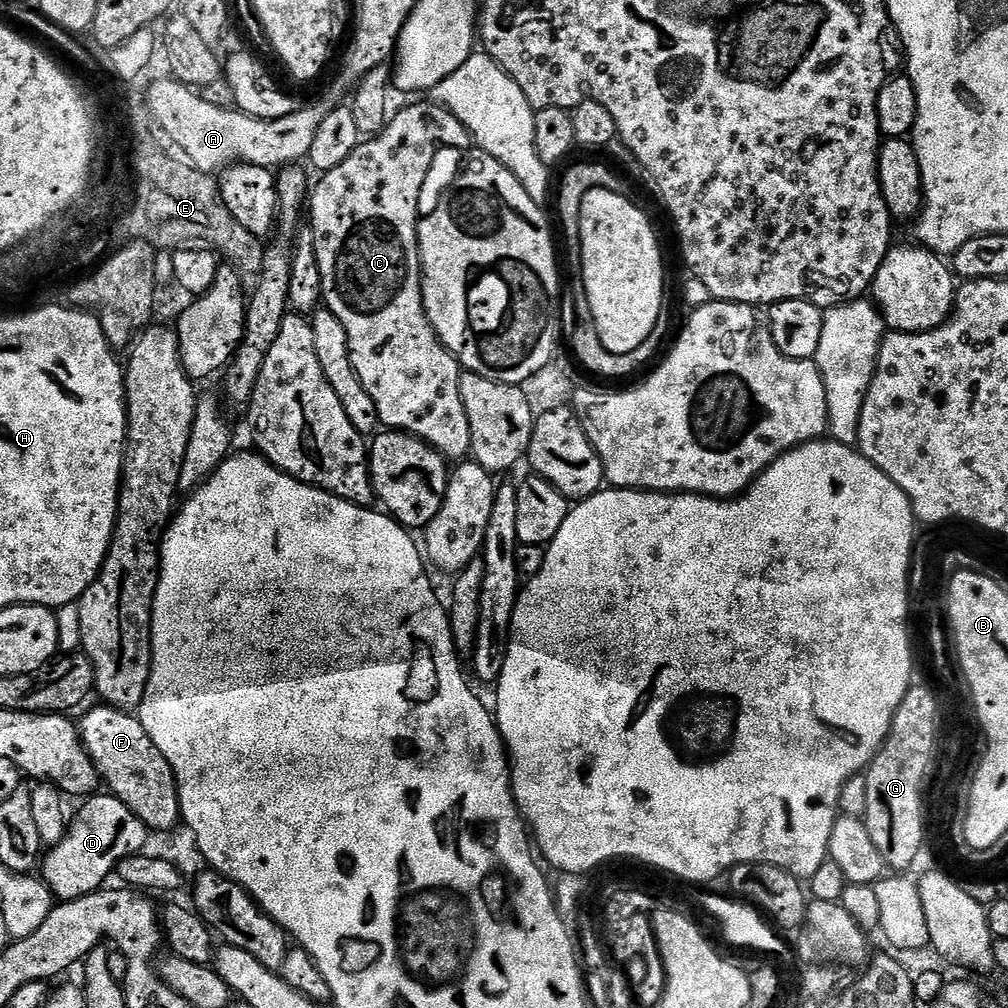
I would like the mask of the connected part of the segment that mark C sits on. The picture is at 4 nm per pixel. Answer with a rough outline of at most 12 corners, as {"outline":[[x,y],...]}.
{"outline":[[412,104],[310,192],[323,303],[385,429],[472,451],[456,357],[424,308]]}

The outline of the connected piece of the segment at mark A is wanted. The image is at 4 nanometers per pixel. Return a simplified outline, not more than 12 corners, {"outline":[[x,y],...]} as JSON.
{"outline":[[153,79],[159,131],[211,174],[299,165],[338,104],[263,121]]}

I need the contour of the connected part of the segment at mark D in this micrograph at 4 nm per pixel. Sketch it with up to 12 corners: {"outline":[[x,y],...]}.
{"outline":[[93,794],[42,860],[57,901],[88,896],[150,830]]}

